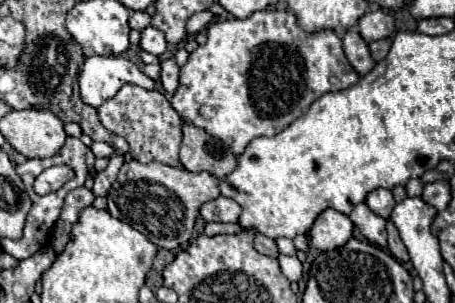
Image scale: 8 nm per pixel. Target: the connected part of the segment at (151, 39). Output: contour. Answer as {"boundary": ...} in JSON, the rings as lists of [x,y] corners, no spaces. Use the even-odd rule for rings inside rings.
{"boundary":[[[146,27],[142,31],[142,39],[140,39],[140,47],[152,55],[162,55],[166,51],[166,39],[164,33],[154,29],[154,27]]]}

